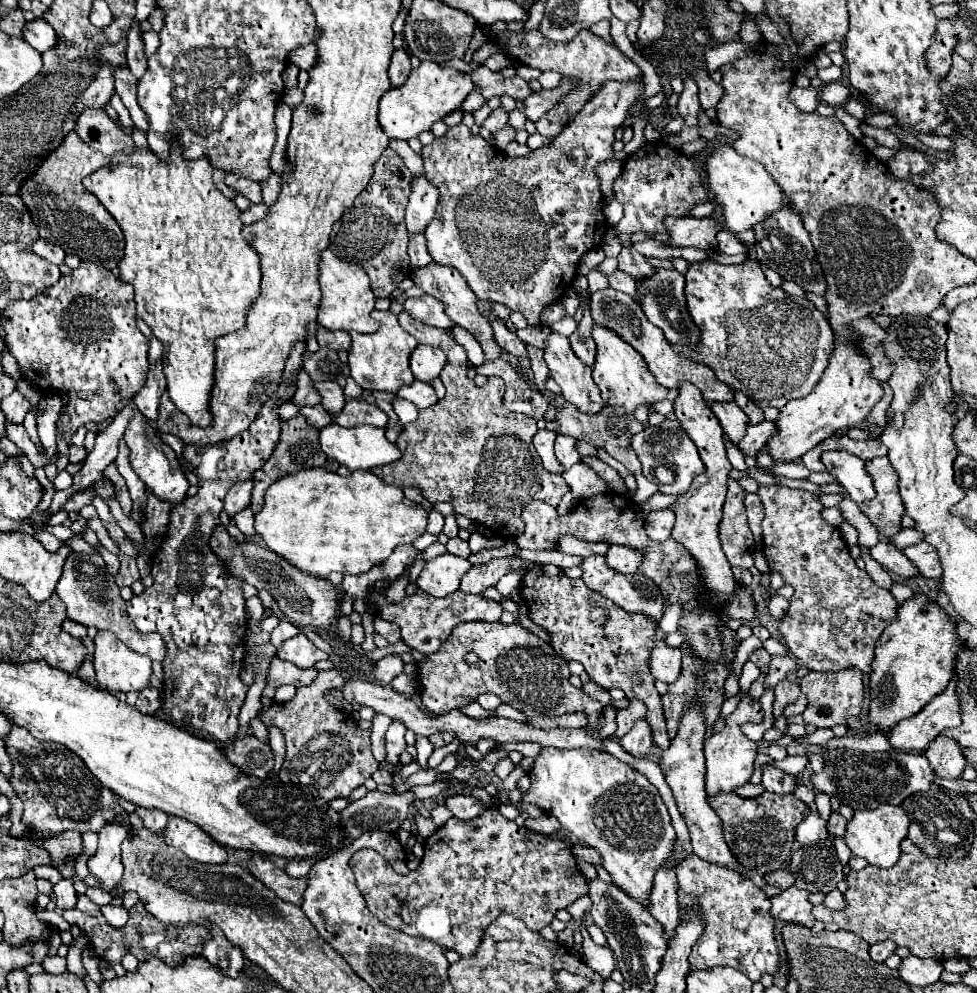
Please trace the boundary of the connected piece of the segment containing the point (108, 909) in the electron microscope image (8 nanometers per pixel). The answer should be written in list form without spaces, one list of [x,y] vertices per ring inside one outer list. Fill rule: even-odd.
[[[108,904],[108,906],[102,906],[100,910],[102,910],[102,916],[106,918],[106,922],[114,928],[122,928],[128,920],[128,910],[122,906],[110,906]]]

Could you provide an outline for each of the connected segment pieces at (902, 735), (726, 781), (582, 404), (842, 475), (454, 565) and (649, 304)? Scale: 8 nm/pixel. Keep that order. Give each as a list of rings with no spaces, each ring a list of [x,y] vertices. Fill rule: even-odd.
[[[956,678],[948,690],[926,704],[916,716],[900,720],[888,734],[894,748],[902,752],[924,752],[926,746],[940,736],[942,730],[954,728],[960,722],[960,702],[956,694]]]
[[[748,692],[742,694],[736,710],[726,718],[726,726],[724,730],[720,730],[718,734],[712,734],[704,740],[704,754],[706,754],[706,792],[712,796],[716,792],[734,792],[738,786],[750,782],[752,770],[754,770],[754,760],[758,754],[758,746],[748,740],[740,726],[744,722],[762,722],[764,718],[764,710],[760,706],[760,702],[756,698],[752,698]]]
[[[550,334],[544,350],[546,364],[552,378],[562,388],[566,402],[582,410],[582,414],[598,414],[606,406],[600,398],[598,386],[592,380],[592,368],[582,364],[570,350],[568,338],[560,334]]]
[[[826,450],[822,454],[822,462],[826,470],[836,478],[836,482],[840,482],[846,488],[846,492],[856,504],[868,502],[874,498],[876,492],[872,486],[872,478],[864,468],[864,460],[848,452]]]
[[[442,554],[430,562],[426,562],[422,574],[418,576],[416,584],[420,584],[420,590],[434,598],[444,598],[446,594],[452,594],[460,586],[460,578],[470,570],[470,562],[462,560],[454,554]]]
[[[658,268],[650,278],[644,278],[638,282],[638,296],[642,298],[642,304],[644,304],[644,314],[646,318],[658,326],[666,340],[670,344],[674,342],[690,342],[692,346],[696,344],[698,340],[698,328],[694,326],[688,310],[686,310],[686,298],[684,298],[684,276],[678,272],[678,270],[664,270],[664,268]]]

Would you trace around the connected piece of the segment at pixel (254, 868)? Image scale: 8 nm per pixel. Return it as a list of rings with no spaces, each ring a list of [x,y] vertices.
[[[252,854],[248,868],[266,888],[274,890],[278,894],[278,898],[282,898],[284,902],[290,902],[294,906],[302,906],[308,878],[290,878],[284,870],[276,868],[262,854]]]

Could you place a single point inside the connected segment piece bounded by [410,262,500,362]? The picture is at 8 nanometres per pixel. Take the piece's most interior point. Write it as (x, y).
(446, 284)

